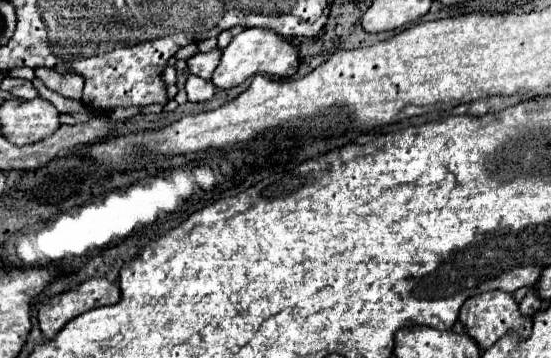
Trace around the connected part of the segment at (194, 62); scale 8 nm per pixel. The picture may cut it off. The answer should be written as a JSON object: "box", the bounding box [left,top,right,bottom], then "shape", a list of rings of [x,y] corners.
{"box":[187,48,221,80],"shape":[[[215,48],[215,50],[209,50],[209,52],[199,52],[195,56],[191,56],[187,60],[187,66],[189,66],[189,72],[195,74],[195,76],[201,76],[205,80],[211,80],[211,74],[213,70],[217,68],[221,60],[221,48]]]}

